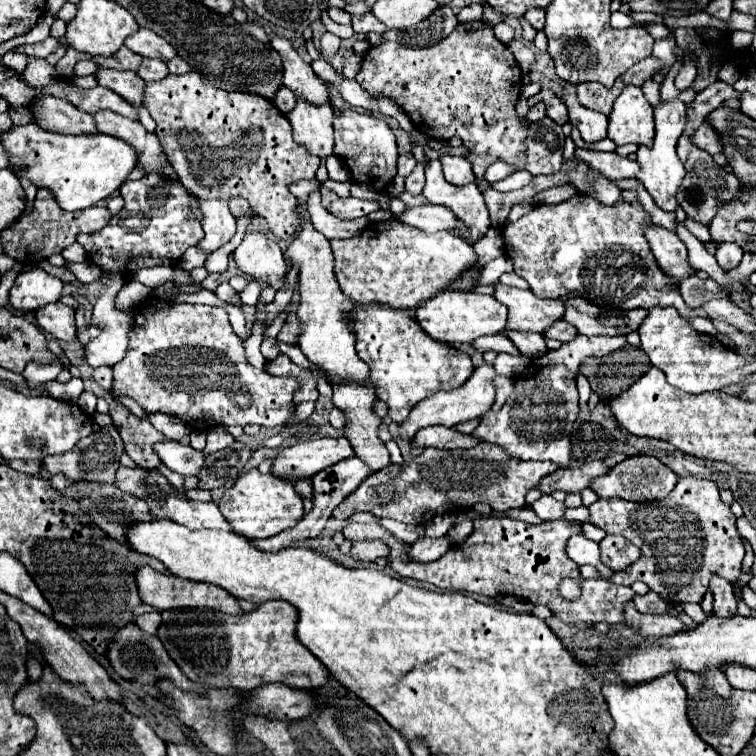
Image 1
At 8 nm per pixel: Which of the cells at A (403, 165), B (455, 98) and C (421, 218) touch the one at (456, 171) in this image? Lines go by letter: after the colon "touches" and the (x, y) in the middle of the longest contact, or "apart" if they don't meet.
A: apart
B: touches (471, 166)
C: apart

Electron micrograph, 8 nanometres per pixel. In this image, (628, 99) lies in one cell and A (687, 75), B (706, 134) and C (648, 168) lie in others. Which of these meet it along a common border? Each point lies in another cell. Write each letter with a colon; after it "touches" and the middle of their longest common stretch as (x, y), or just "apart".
A: apart
B: apart
C: touches (654, 129)

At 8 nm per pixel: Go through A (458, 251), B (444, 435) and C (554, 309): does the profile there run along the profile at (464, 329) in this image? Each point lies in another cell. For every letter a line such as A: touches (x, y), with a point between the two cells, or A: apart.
A: touches (432, 297)
B: apart
C: touches (506, 309)

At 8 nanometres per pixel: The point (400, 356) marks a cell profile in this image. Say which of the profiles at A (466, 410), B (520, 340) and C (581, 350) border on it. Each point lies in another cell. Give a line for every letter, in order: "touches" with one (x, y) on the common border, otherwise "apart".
A: touches (435, 393)
B: apart
C: apart

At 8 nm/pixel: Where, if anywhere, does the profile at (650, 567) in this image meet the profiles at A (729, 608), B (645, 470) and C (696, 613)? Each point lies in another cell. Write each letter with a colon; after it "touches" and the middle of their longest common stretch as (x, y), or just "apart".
A: touches (718, 575)
B: touches (643, 501)
C: touches (689, 602)

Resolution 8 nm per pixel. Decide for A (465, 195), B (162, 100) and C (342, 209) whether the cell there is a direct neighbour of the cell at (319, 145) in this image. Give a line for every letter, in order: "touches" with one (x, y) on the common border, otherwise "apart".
A: apart
B: touches (305, 147)
C: apart

